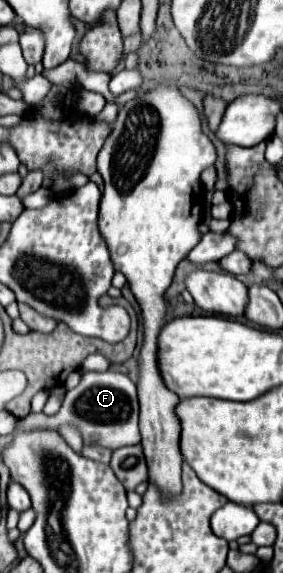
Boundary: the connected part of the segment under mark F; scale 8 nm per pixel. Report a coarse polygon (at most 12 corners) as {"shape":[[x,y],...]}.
{"shape":[[87,371],[41,427],[73,423],[85,443],[137,445],[135,383]]}

